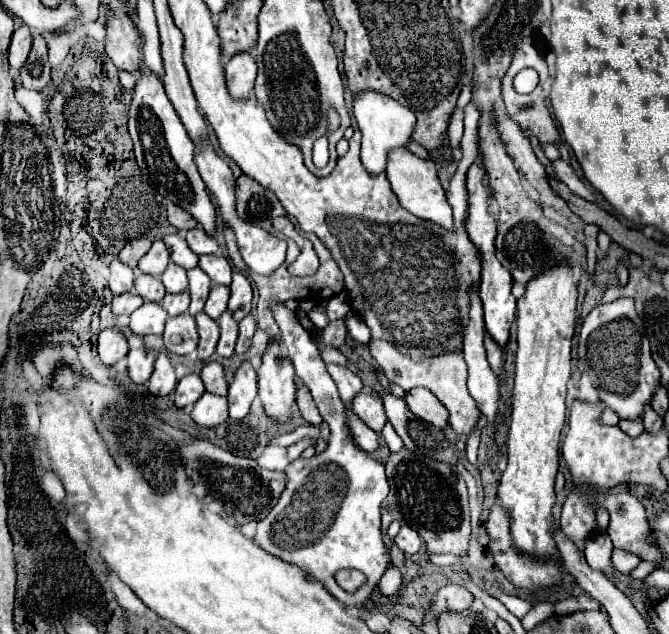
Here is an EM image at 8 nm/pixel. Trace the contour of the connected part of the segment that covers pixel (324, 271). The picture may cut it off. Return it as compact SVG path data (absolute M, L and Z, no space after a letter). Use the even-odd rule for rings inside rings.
M311 233L309 239L311 239L311 243L315 243L315 251L317 251L317 255L319 255L319 259L321 259L321 267L317 269L315 275L311 275L311 277L291 277L291 273L287 271L287 265L283 265L283 267L279 267L269 279L253 279L253 281L257 283L257 289L259 289L257 325L259 325L269 337L277 337L277 333L279 333L279 331L277 331L277 323L275 323L271 311L269 311L269 303L271 303L273 299L277 299L277 301L281 301L281 303L285 303L287 299L305 299L305 297L311 297L311 299L331 299L333 295L341 293L343 287L345 287L343 275L341 275L337 263L333 261L329 249L321 243L321 239L319 239L317 235Z

